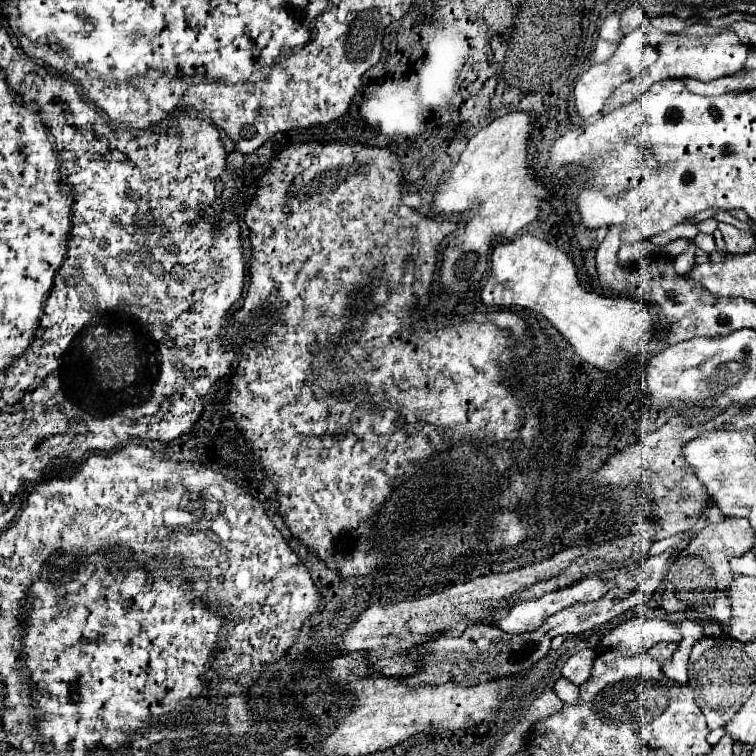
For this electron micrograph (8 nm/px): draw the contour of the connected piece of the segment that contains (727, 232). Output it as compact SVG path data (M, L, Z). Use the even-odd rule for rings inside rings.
M719 223L719 231L723 233L723 239L727 243L727 251L753 251L755 235L751 231L741 231L735 225Z

